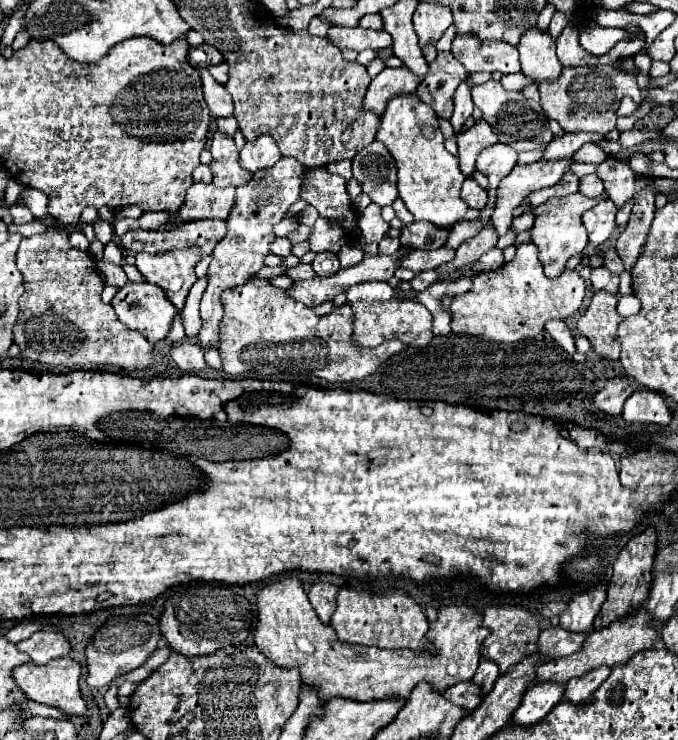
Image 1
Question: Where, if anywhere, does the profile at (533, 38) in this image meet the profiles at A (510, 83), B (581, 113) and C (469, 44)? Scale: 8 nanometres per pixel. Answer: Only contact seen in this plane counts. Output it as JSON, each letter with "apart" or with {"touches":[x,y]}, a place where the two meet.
{"A":{"touches":[526,76]},"B":{"touches":[552,81]},"C":{"touches":[519,58]}}

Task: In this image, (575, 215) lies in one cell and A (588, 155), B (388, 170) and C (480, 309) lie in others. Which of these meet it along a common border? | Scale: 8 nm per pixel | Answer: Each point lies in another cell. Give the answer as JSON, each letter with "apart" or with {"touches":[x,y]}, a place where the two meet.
{"A":"apart","B":"apart","C":{"touches":[546,274]}}

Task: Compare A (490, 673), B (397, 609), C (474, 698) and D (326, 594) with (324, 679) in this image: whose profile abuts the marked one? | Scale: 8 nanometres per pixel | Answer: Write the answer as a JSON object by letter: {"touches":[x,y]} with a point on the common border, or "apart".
{"A":{"touches":[476,669]},"B":{"touches":[381,647]},"C":{"touches":[456,683]},"D":{"touches":[314,609]}}

